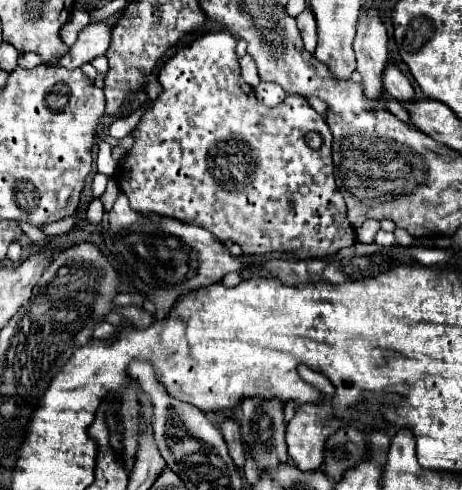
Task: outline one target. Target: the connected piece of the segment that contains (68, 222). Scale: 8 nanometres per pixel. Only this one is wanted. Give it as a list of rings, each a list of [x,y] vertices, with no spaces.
[[[76,214],[72,216],[72,218],[64,218],[64,220],[60,220],[60,222],[54,222],[54,224],[44,224],[40,230],[46,234],[46,236],[56,236],[56,234],[64,234],[64,232],[68,232],[72,226],[76,224]]]

